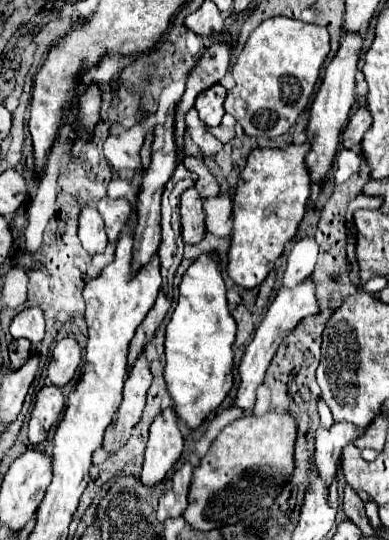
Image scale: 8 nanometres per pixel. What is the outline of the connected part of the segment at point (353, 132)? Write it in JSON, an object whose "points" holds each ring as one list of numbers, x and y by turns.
{"points":[[366,107,358,109,358,111,350,117,350,121,346,123,346,127,344,127,344,131,342,131,342,145,348,147,348,149,354,147,354,145,358,145,358,143,362,141,364,133,370,129,370,125,372,125,372,115,370,115,370,111,368,111]]}

